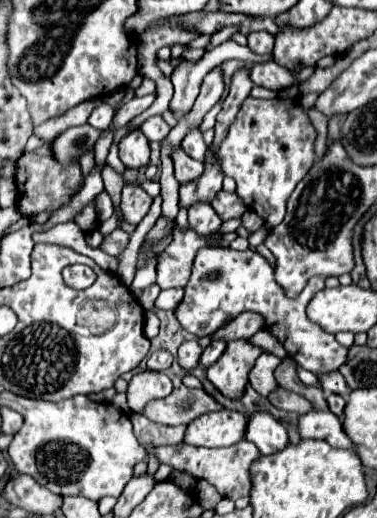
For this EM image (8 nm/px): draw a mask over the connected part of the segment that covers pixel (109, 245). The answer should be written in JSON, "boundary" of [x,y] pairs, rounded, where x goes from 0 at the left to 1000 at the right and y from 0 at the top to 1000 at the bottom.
{"boundary":[[[305,438],[284,458],[273,458],[268,485],[279,485],[284,492],[316,496],[337,477],[337,469],[342,469],[342,450],[332,450],[321,438]]]}

